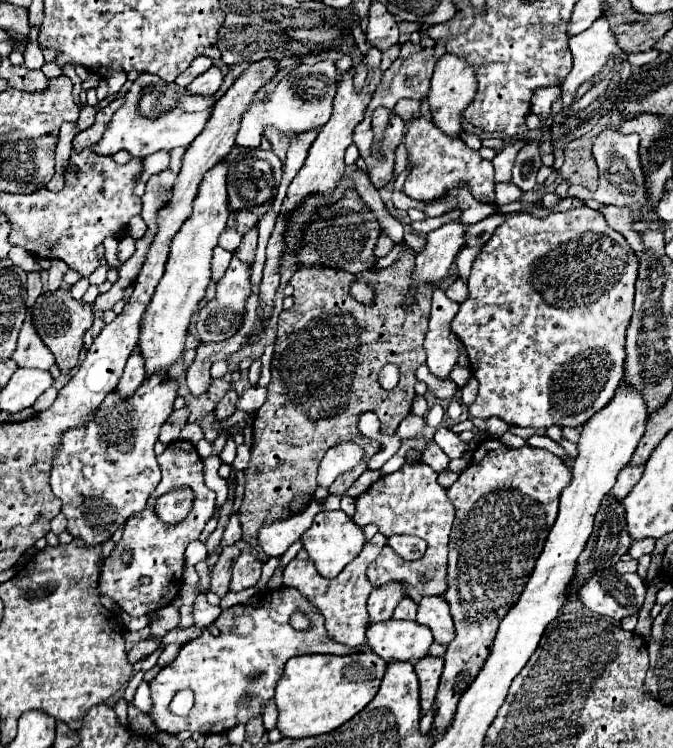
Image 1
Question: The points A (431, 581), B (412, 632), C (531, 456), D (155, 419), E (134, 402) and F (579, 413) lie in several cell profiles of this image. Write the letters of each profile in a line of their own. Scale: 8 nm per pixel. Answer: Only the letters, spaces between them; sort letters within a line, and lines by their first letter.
A
B
C
D E
F

